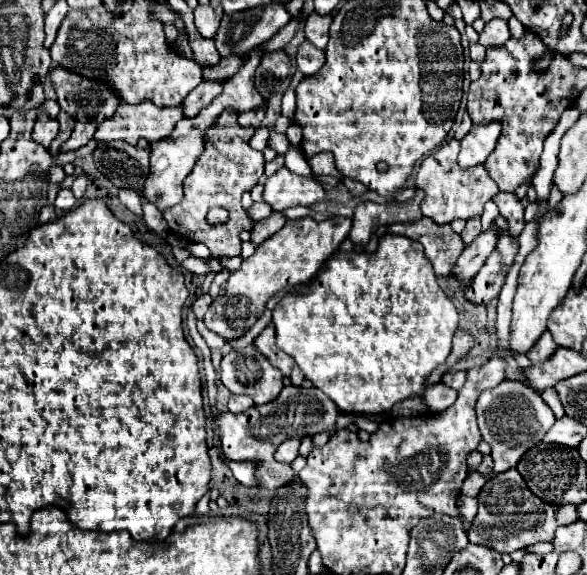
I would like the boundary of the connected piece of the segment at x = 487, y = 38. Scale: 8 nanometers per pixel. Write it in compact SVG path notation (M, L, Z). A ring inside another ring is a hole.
M493 19L485 25L485 29L479 33L479 43L483 47L501 47L511 37L507 21Z

